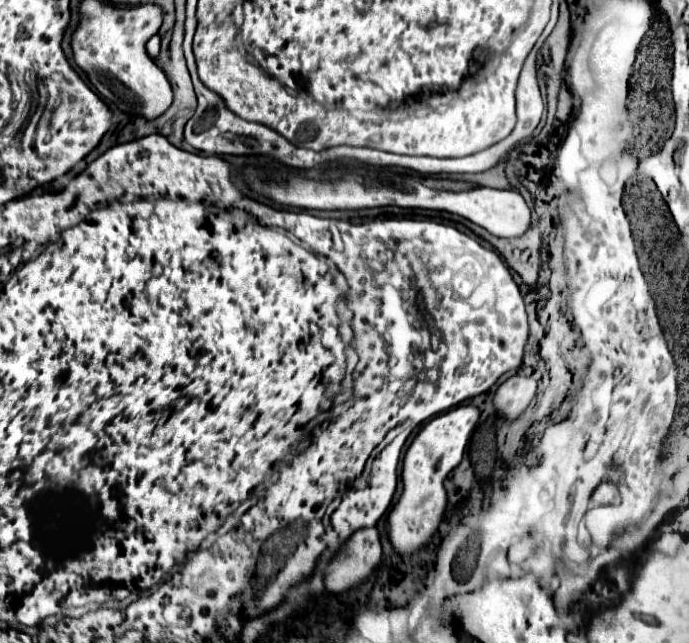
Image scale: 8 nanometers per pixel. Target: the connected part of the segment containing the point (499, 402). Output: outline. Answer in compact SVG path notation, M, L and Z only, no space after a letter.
M517 374L505 381L501 389L497 389L495 407L507 419L515 419L525 411L533 395L535 395L535 381L529 376Z

